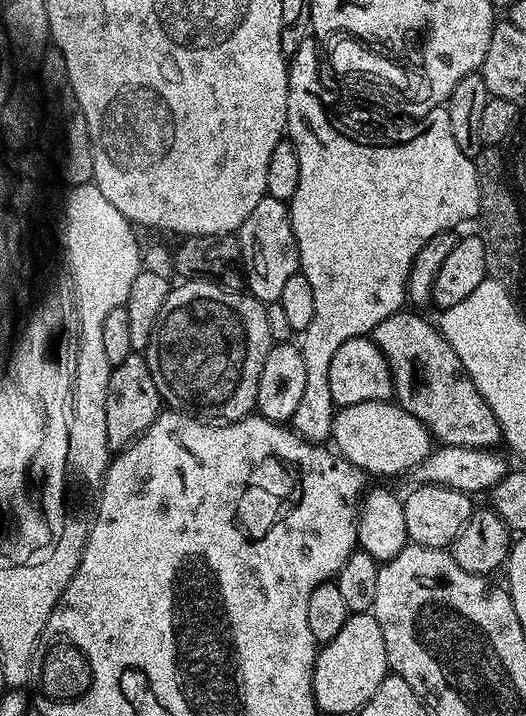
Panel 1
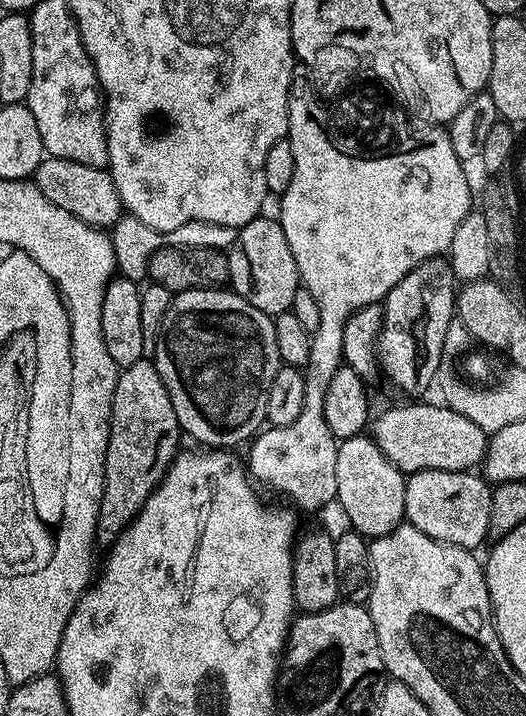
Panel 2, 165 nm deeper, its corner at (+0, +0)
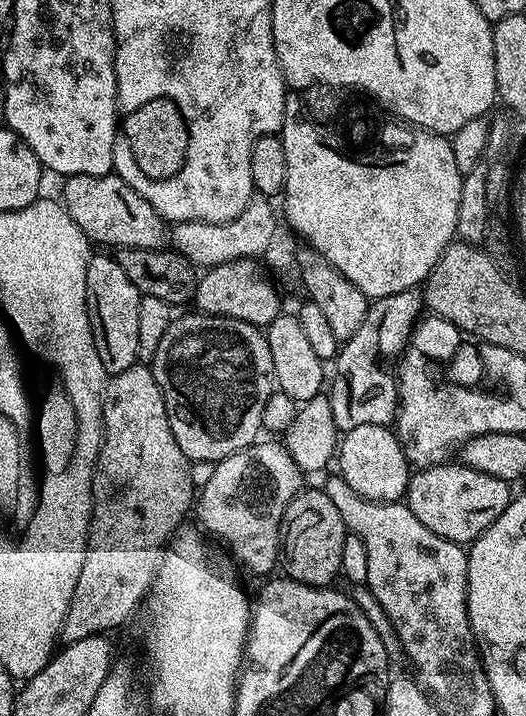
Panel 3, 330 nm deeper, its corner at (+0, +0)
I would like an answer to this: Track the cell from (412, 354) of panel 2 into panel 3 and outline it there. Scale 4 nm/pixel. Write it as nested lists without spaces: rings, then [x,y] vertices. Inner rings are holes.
[[[413,290],[402,294],[390,294],[389,296],[375,297],[369,303],[366,319],[349,340],[343,341],[342,347],[334,361],[336,377],[331,377],[330,388],[332,392],[327,393],[330,408],[334,410],[334,422],[341,433],[354,430],[354,426],[382,426],[391,425],[396,419],[400,389],[395,375],[387,372],[388,359],[399,357],[404,349],[408,347],[408,341],[412,338],[412,329],[416,327],[421,319],[420,311],[426,308],[419,291]]]

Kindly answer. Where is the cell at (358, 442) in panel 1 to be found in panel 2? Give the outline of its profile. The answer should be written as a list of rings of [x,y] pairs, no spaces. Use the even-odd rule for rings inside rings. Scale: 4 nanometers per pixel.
[[[404,402],[397,408],[388,408],[380,417],[373,419],[370,424],[370,435],[376,441],[378,450],[398,466],[405,474],[421,472],[422,470],[446,470],[447,472],[467,472],[475,469],[481,463],[488,449],[489,433],[484,432],[466,414],[458,414],[443,403],[420,404],[424,402]]]

